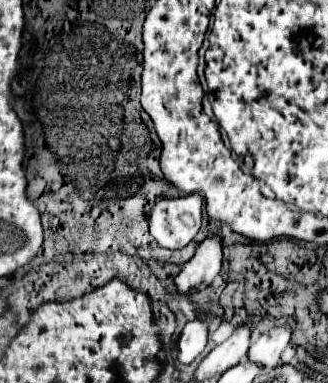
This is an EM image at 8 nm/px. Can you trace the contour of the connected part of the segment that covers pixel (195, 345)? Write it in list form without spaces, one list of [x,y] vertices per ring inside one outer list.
[[[204,318],[188,322],[178,338],[178,360],[182,364],[190,364],[206,348],[206,338],[208,338],[208,322]]]

